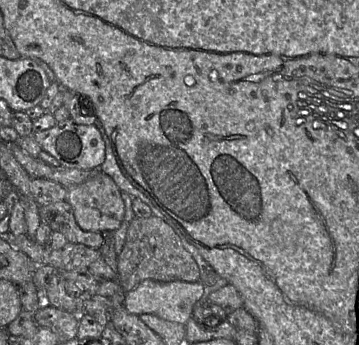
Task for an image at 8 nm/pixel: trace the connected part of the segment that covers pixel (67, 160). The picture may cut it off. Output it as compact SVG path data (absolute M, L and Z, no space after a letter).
M70 118L33 136L61 167L100 170L105 161L105 142L95 125L76 124Z

